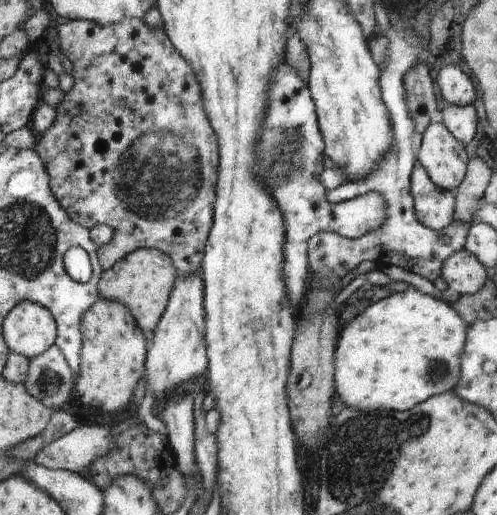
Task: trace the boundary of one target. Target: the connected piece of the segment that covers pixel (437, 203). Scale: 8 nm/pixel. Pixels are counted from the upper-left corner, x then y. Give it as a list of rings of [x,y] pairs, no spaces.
[[[418,164],[412,178],[412,199],[414,214],[422,226],[431,230],[443,230],[453,222],[457,208],[457,198],[454,192],[443,190],[433,183],[425,168]]]

